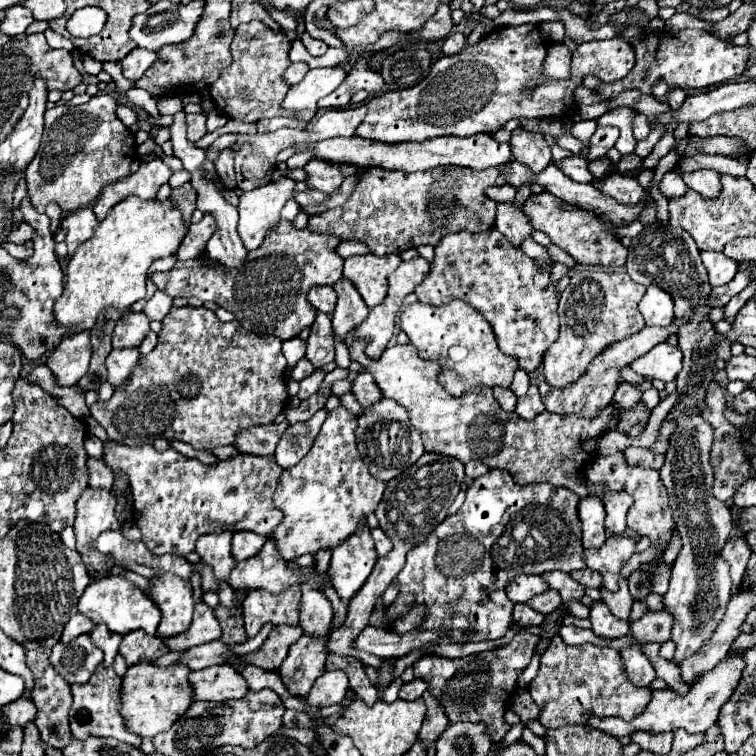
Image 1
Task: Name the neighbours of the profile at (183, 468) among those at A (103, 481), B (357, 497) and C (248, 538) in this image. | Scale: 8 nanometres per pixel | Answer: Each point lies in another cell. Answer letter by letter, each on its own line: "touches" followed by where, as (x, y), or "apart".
A: touches (107, 465)
B: touches (276, 506)
C: touches (251, 531)

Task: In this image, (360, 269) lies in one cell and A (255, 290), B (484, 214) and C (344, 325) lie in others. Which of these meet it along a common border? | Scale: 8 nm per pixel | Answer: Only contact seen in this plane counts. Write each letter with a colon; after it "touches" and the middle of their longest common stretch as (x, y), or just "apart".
A: touches (342, 266)
B: touches (383, 255)
C: touches (357, 290)

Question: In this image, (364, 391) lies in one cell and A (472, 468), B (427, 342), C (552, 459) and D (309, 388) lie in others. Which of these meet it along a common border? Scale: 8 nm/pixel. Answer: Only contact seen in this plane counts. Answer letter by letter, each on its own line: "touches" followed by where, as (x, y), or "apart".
A: apart
B: apart
C: touches (376, 383)
D: apart

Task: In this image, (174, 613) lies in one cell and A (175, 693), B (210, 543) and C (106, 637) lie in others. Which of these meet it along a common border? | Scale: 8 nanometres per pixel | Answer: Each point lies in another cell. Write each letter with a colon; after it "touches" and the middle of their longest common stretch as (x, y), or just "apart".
A: apart
B: apart
C: apart

